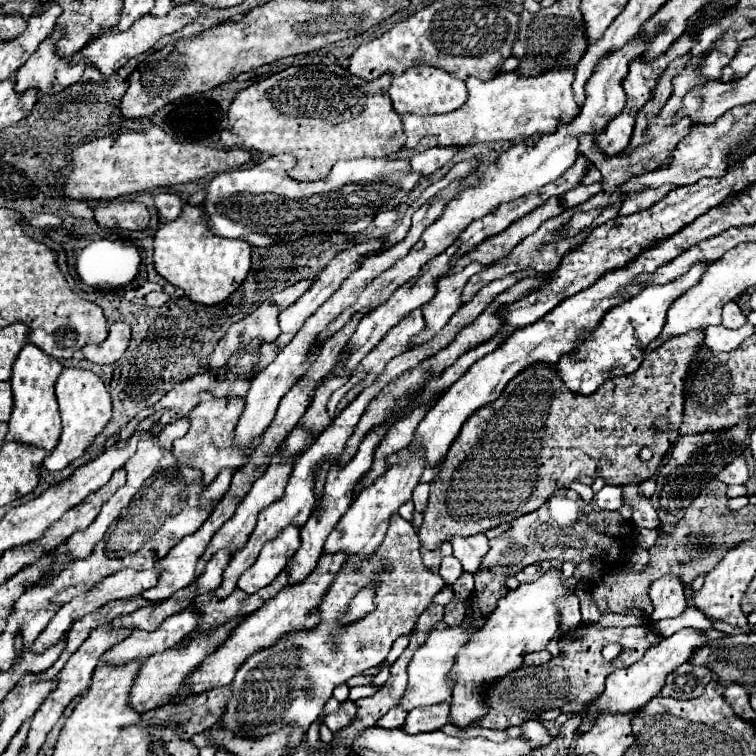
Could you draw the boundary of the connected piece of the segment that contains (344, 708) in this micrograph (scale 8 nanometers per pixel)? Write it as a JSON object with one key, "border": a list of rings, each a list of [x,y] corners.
{"border":[[[346,699],[346,701],[340,705],[338,711],[334,711],[334,713],[330,713],[330,715],[324,717],[324,723],[326,723],[326,727],[328,727],[332,733],[336,733],[336,731],[340,731],[342,727],[350,725],[350,723],[356,719],[356,715],[358,715],[356,703],[350,701],[350,699]]]}

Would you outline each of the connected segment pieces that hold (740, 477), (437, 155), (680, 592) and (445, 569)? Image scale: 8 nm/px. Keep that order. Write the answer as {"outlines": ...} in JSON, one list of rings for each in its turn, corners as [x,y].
{"outlines":[[[[742,455],[736,457],[736,461],[728,463],[726,469],[722,469],[716,477],[720,481],[728,483],[728,485],[742,485],[742,483],[746,483],[746,479],[748,479],[748,467],[746,467],[744,457]]],[[[432,147],[424,153],[416,153],[412,155],[412,171],[420,171],[420,175],[432,175],[434,171],[438,171],[440,167],[444,167],[454,153],[460,147]]],[[[672,575],[662,577],[652,583],[650,599],[654,605],[654,613],[650,617],[652,623],[666,619],[666,617],[678,617],[688,607],[682,583]]],[[[444,557],[440,565],[440,575],[444,577],[446,585],[454,585],[454,581],[462,575],[460,561],[456,561],[456,557]]]]}

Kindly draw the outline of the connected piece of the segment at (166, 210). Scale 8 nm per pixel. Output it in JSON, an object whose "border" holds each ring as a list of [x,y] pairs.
{"border":[[[158,193],[154,197],[156,201],[156,209],[162,217],[162,221],[172,221],[180,215],[182,211],[182,199],[178,195],[172,195],[172,193]]]}

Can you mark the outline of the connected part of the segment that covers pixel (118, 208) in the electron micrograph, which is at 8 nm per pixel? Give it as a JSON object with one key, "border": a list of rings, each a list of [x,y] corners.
{"border":[[[124,201],[110,207],[98,207],[94,211],[100,227],[144,231],[150,221],[150,211],[138,201]]]}

